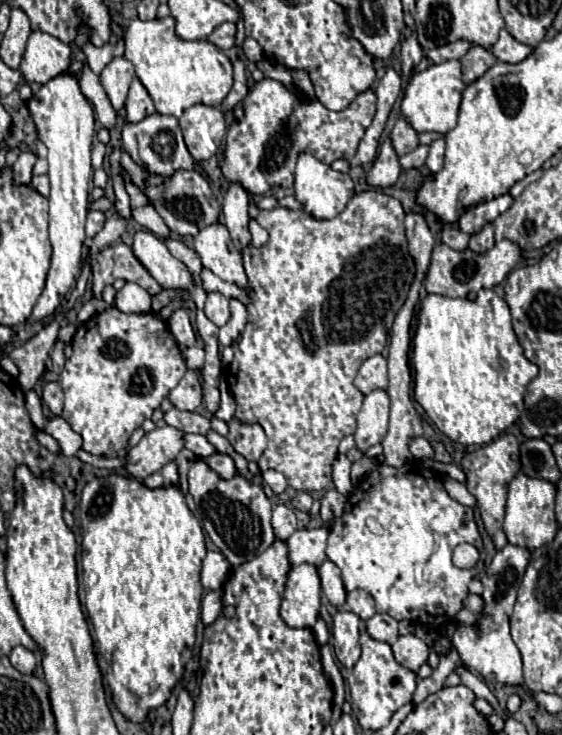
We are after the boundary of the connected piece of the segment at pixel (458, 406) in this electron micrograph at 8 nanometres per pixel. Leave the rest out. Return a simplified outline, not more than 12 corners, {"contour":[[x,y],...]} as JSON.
{"contour":[[428,295],[414,397],[446,437],[486,445],[538,367],[508,303]]}

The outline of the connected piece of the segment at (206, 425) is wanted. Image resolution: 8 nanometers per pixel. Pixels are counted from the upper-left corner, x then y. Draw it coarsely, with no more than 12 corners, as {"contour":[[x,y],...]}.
{"contour":[[170,409],[166,425],[184,433],[206,435],[210,421],[200,413]]}

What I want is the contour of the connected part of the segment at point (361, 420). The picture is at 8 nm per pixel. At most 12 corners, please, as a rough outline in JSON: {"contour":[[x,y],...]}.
{"contour":[[388,393],[364,397],[354,431],[366,453],[388,431]]}

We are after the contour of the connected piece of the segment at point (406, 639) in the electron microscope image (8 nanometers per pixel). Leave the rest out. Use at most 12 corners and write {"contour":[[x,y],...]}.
{"contour":[[412,633],[392,645],[394,659],[412,671],[428,661],[428,645]]}

